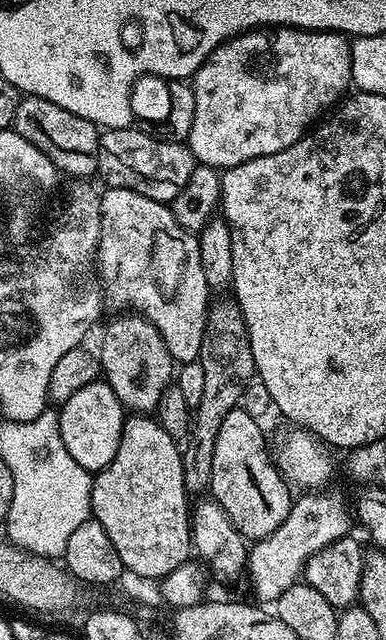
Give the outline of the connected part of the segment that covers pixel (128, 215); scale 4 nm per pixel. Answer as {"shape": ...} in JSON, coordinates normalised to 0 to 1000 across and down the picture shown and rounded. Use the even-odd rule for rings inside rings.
{"shape":[[[282,292],[275,305],[259,306],[262,314],[262,358],[256,372],[262,372],[262,392],[256,386],[256,405],[262,398],[262,423],[282,436],[306,436],[313,442],[334,447],[334,467],[347,473],[352,484],[373,492],[381,502],[391,502],[391,508],[402,508],[402,514],[412,514],[412,520],[422,527],[422,533],[433,539],[433,545],[443,552],[443,558],[461,569],[508,567],[521,558],[521,541],[531,531],[531,503],[541,498],[541,481],[547,478],[547,456],[536,445],[536,433],[526,433],[526,408],[516,408],[516,383],[510,381],[510,367],[497,361],[479,361],[474,352],[464,352],[464,345],[453,345],[446,328],[430,319],[402,314],[391,308],[370,308],[370,302],[350,302],[339,295],[319,295],[316,292]]]}

